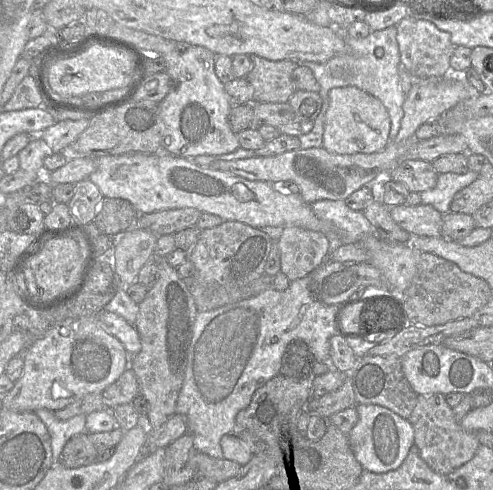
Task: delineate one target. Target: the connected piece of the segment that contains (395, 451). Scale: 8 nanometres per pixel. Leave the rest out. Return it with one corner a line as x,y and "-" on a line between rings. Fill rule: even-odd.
356,404
358,421
349,432
350,446
364,470
386,473
397,469
414,446
414,429
408,419
392,410
373,404

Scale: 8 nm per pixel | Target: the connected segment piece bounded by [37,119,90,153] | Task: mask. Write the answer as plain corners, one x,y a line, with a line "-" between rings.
89,119
59,121
37,136
46,142
52,153
68,151
89,123

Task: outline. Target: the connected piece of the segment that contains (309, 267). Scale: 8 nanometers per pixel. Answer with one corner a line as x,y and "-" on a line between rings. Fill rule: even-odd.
286,226
278,240
278,247
281,272
294,281
309,275
327,260
329,239
322,232

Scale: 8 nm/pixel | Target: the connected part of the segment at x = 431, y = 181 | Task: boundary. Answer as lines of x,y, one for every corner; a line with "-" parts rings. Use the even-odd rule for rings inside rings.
414,159
399,164
387,178
403,183
411,192
420,193
435,187
438,176
432,162

